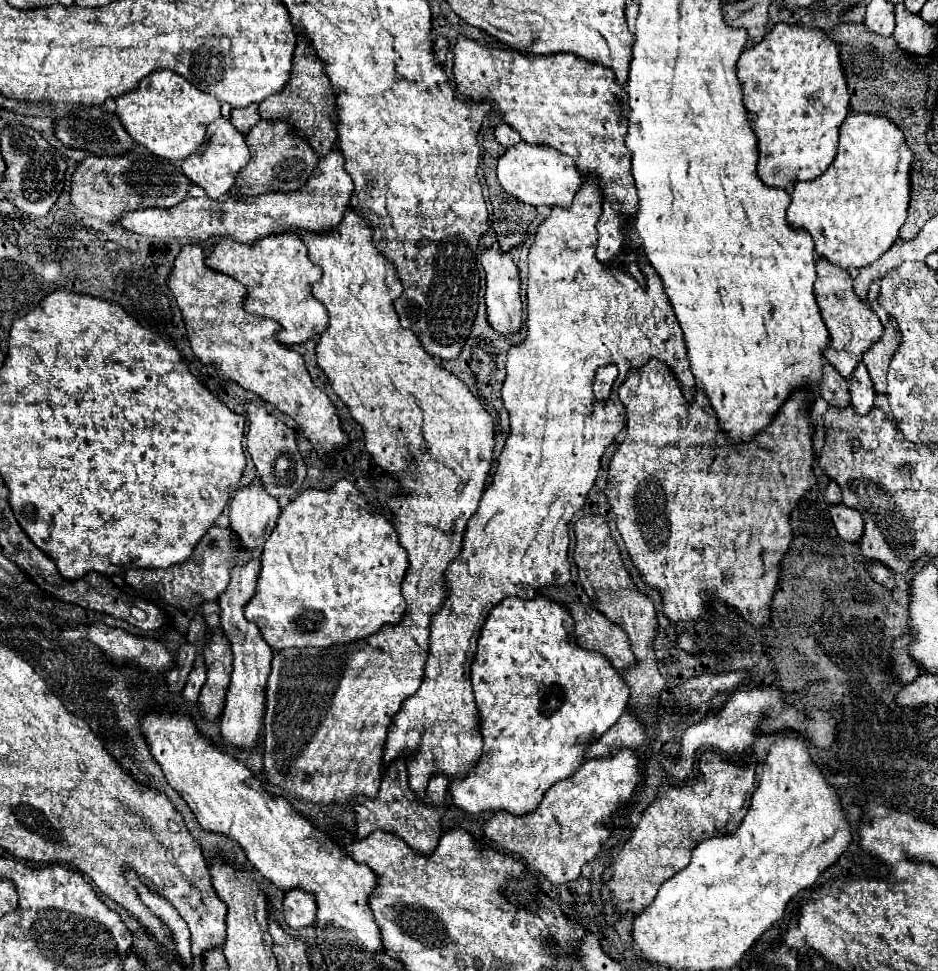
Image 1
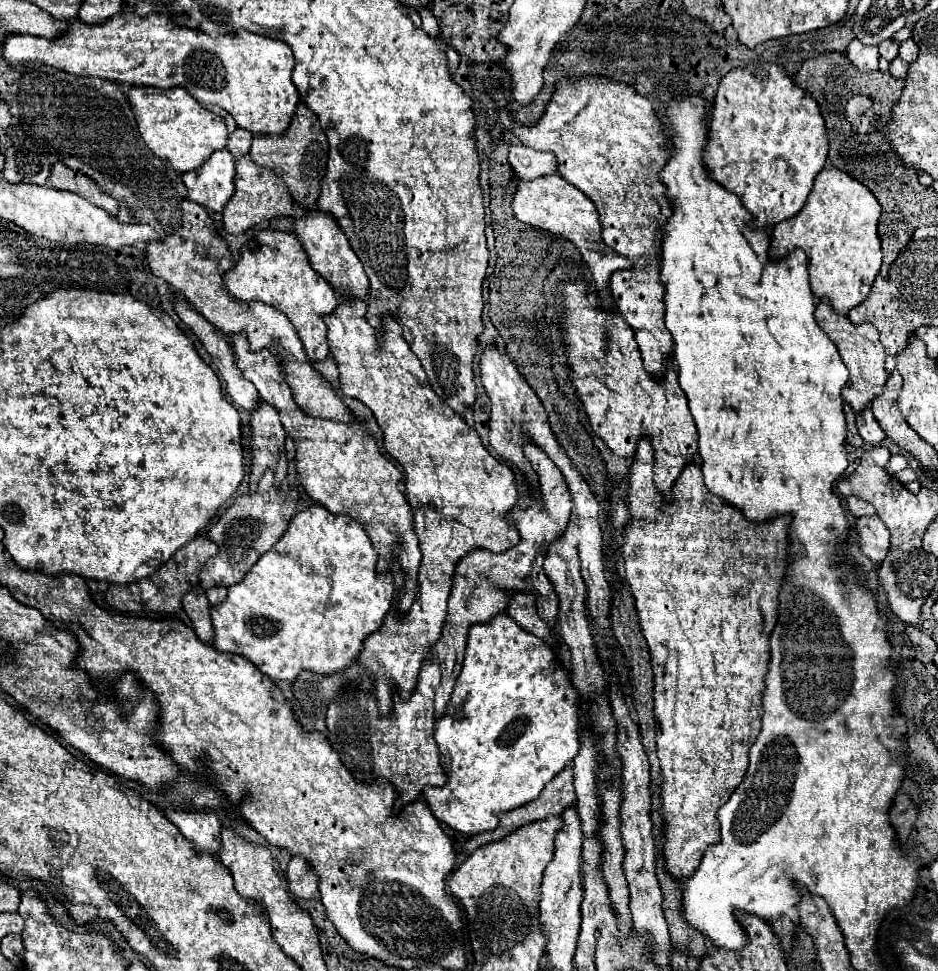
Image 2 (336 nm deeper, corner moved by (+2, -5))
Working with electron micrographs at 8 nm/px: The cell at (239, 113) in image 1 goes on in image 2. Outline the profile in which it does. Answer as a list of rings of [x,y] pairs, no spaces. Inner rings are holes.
[[[236,129],[234,133],[228,135],[226,149],[234,155],[234,159],[240,159],[250,151],[250,145],[252,145],[252,133],[246,129]]]

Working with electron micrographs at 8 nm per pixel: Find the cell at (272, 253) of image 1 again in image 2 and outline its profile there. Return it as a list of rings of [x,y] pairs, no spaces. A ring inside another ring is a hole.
[[[262,229],[254,233],[248,245],[240,249],[240,259],[234,269],[226,271],[224,283],[228,291],[242,301],[264,301],[274,309],[282,311],[296,327],[306,355],[312,361],[326,359],[328,327],[322,317],[338,307],[338,295],[332,285],[310,267],[308,257],[302,251],[296,235],[272,229]]]

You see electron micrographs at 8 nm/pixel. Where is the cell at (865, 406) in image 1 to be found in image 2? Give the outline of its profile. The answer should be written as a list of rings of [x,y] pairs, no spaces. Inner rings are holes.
[[[864,409],[856,415],[856,427],[858,427],[858,433],[860,437],[870,443],[870,445],[878,445],[886,435],[882,431],[882,427],[878,425],[878,421],[874,419],[872,411],[870,409]]]

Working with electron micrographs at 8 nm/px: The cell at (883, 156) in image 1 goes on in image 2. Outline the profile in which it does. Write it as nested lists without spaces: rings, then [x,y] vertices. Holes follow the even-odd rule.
[[[824,167],[818,177],[814,179],[814,187],[808,195],[808,201],[800,209],[798,215],[792,219],[786,219],[772,229],[772,245],[770,245],[770,255],[780,257],[790,253],[792,249],[800,247],[808,255],[808,271],[810,271],[810,285],[812,293],[822,299],[828,297],[832,307],[840,315],[848,315],[848,311],[864,301],[868,295],[880,265],[882,265],[882,247],[880,247],[880,235],[878,235],[878,221],[880,221],[882,207],[878,199],[872,195],[868,187],[858,183],[854,177],[844,173],[842,169],[836,167]]]

